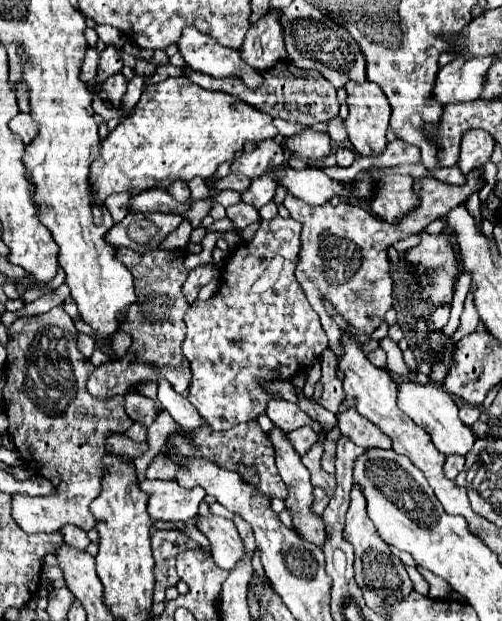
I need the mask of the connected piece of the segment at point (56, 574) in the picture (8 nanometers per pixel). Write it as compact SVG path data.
M47 555L44 559L44 568L41 571L41 579L48 579L53 582L63 578L63 572L58 566L58 561L54 555Z

